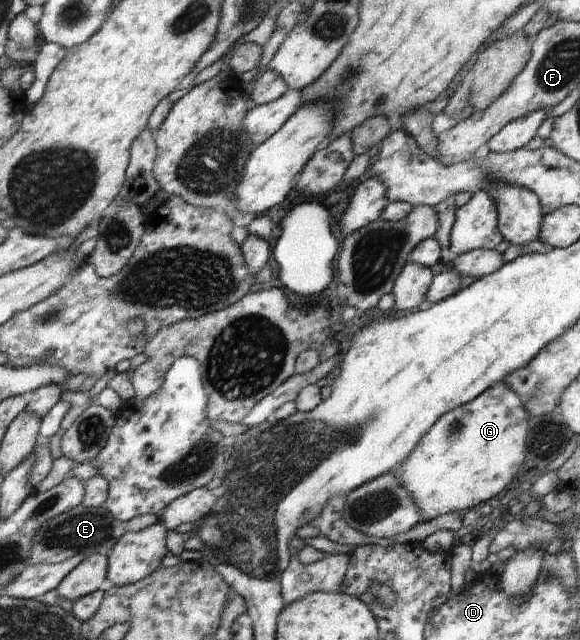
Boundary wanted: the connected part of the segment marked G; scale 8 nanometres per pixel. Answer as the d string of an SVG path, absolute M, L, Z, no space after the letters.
M503 382L489 386L483 393L471 401L460 405L459 408L445 413L429 433L425 433L425 441L413 449L407 459L401 461L395 469L395 477L413 497L417 509L420 509L421 521L435 519L443 513L461 511L461 509L475 508L487 502L497 493L501 493L515 477L527 445L527 423L529 415L523 409L518 395Z

